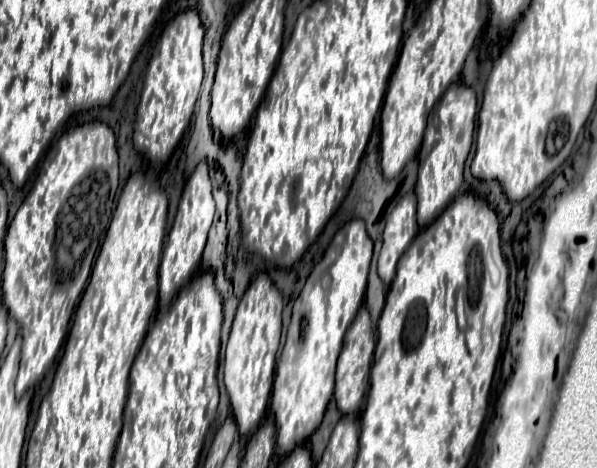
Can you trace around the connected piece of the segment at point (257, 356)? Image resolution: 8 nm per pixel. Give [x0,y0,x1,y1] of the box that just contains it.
[224,272,282,438]

